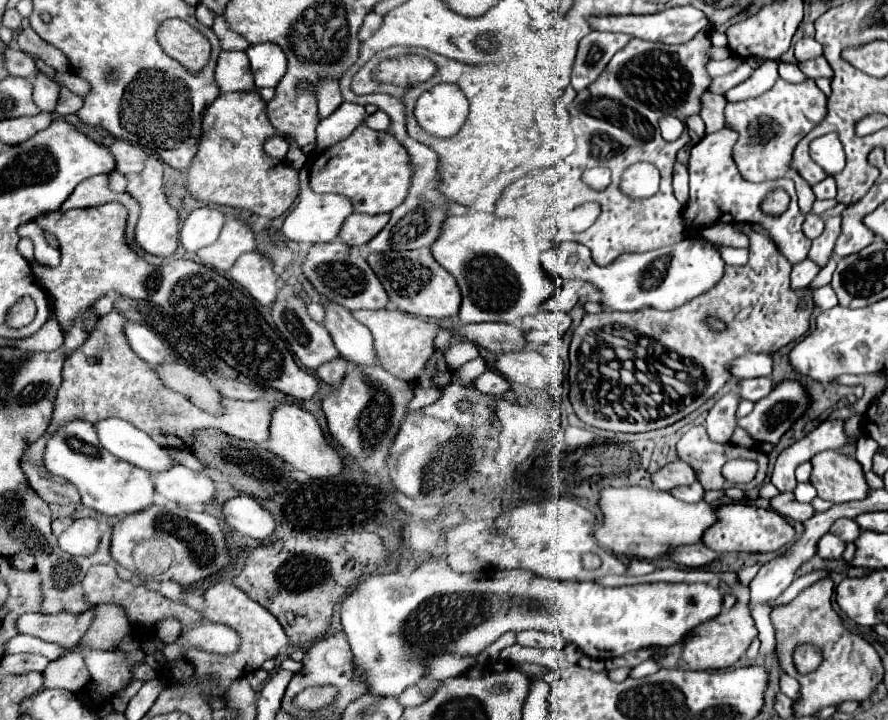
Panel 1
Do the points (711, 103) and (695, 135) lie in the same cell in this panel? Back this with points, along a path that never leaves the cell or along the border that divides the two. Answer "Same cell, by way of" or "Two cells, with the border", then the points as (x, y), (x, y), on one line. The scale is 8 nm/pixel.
Two cells, with the border (699, 114), (702, 120), (705, 122), (706, 135)

